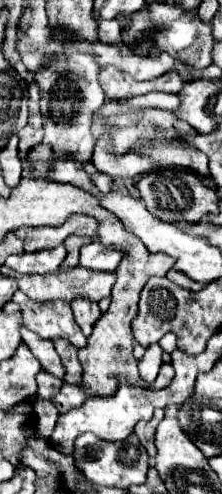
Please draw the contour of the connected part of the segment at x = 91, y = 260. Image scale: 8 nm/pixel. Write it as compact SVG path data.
M93 240L89 244L83 244L81 246L81 260L79 264L83 268L89 268L89 270L105 270L105 272L111 272L119 266L119 262L127 256L125 250L113 250L105 244L101 244L99 240Z

